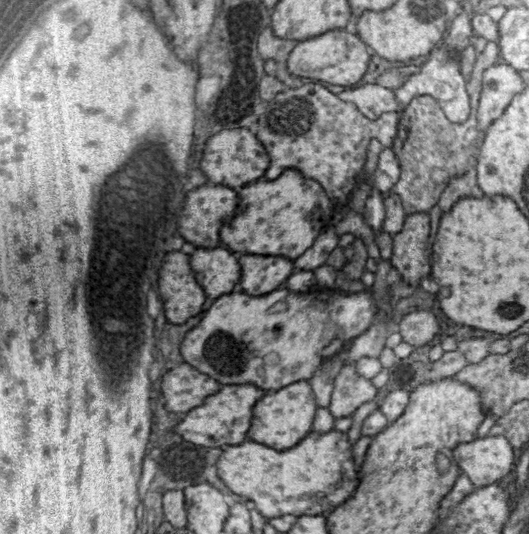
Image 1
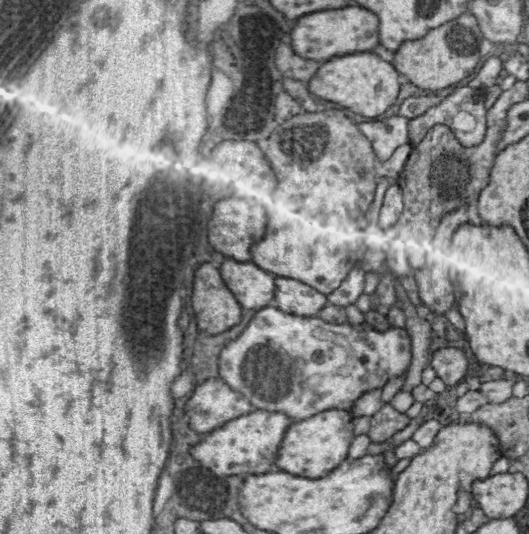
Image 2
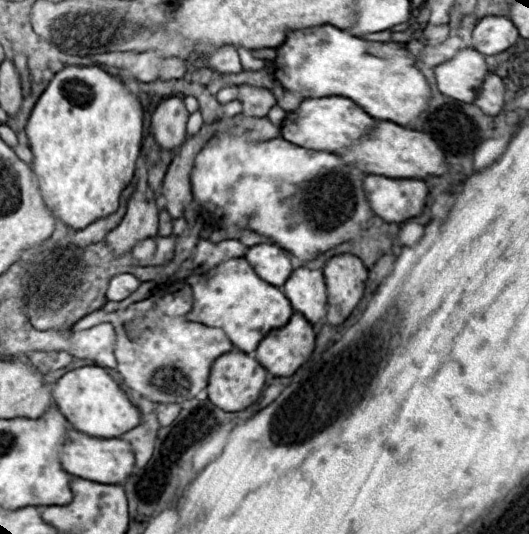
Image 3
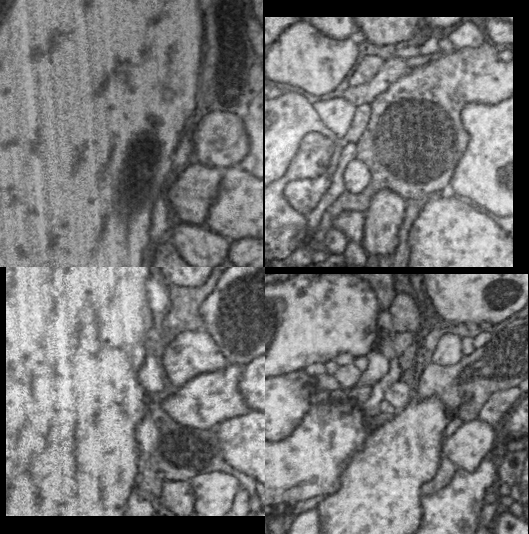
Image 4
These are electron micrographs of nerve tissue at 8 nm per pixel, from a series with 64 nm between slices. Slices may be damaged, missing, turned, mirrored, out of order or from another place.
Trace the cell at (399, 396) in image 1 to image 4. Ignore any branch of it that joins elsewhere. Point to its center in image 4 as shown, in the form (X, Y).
(400, 394)

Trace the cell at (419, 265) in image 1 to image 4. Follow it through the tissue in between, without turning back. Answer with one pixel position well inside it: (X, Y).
(383, 220)

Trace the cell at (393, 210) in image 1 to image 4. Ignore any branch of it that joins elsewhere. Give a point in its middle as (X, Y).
(351, 223)

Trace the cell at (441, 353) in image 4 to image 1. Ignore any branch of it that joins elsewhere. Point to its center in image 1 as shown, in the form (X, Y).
(475, 351)

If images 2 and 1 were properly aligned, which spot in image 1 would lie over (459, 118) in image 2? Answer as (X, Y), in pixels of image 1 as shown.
(438, 87)

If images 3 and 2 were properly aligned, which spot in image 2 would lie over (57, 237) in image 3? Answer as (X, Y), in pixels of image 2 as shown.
(470, 211)

